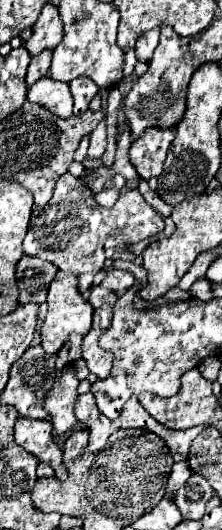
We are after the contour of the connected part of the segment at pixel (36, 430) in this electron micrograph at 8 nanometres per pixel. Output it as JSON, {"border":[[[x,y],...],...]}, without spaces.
{"border":[[[18,417],[16,425],[16,443],[28,449],[42,463],[48,463],[60,481],[66,479],[66,467],[62,465],[62,449],[52,439],[52,423],[40,419],[22,419]]]}

